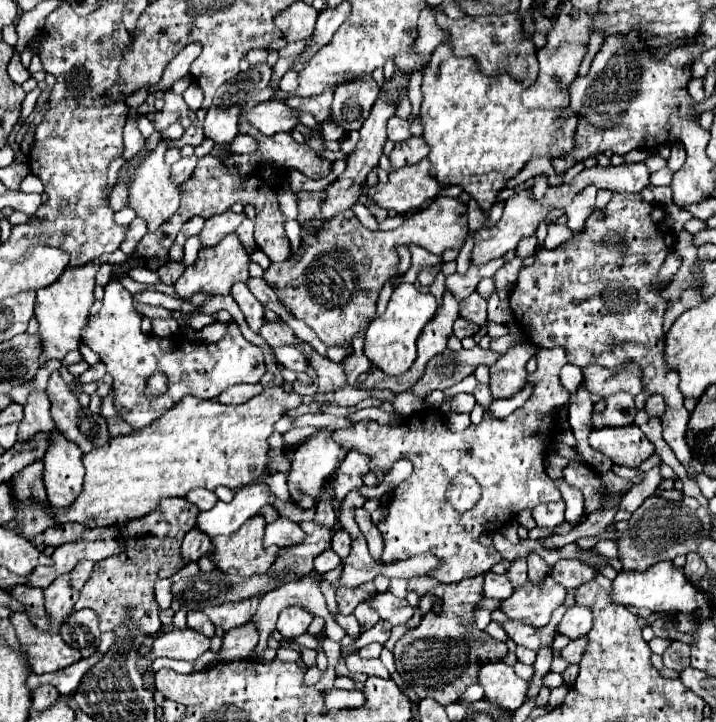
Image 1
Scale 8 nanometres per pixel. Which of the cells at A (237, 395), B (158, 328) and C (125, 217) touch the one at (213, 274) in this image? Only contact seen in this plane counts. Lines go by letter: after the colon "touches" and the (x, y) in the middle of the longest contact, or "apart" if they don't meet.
A: apart
B: apart
C: apart

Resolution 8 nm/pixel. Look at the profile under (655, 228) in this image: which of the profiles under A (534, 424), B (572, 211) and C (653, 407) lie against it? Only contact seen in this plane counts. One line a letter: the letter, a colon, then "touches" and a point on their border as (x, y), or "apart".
A: touches (554, 347)
B: touches (585, 222)
C: touches (664, 401)

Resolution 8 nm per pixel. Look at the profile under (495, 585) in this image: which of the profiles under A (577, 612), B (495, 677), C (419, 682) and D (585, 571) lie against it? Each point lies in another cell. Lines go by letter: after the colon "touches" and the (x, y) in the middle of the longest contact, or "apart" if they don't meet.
A: apart
B: apart
C: touches (483, 585)
D: apart

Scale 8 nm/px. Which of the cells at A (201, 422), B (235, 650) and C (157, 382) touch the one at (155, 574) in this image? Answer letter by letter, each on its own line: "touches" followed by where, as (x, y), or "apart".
A: touches (154, 509)
B: apart
C: apart

